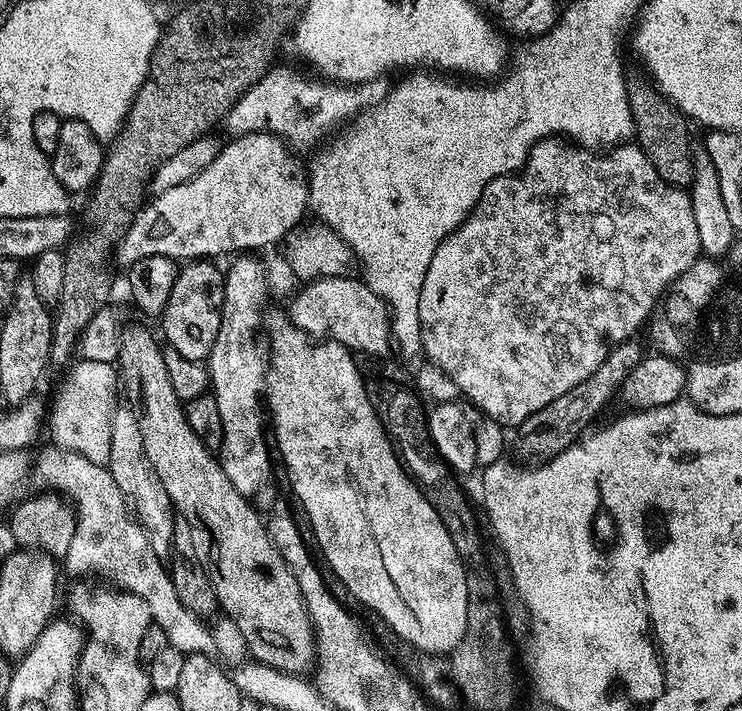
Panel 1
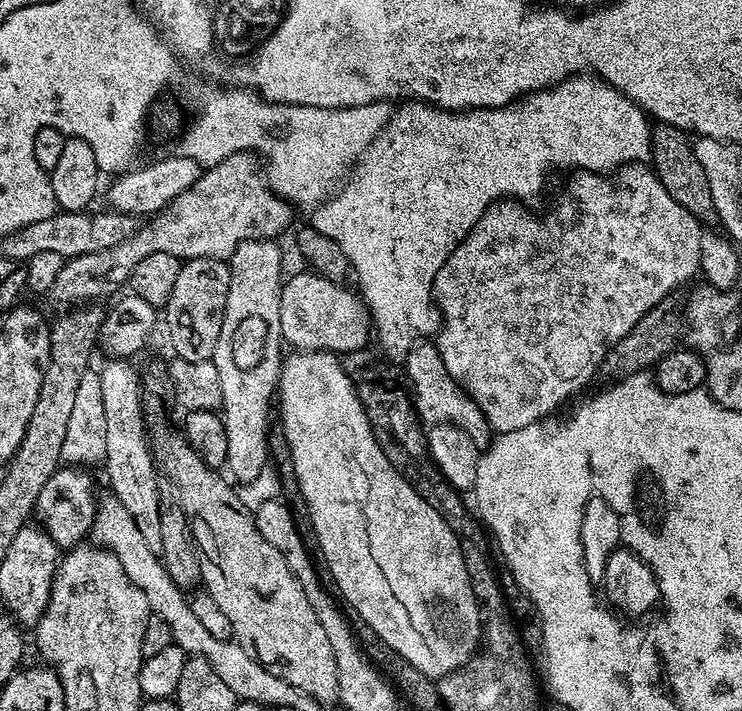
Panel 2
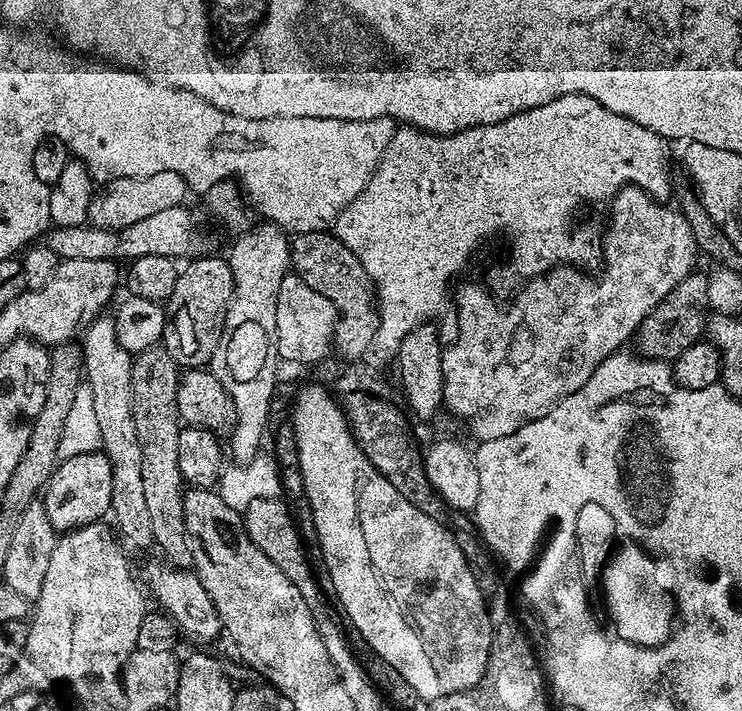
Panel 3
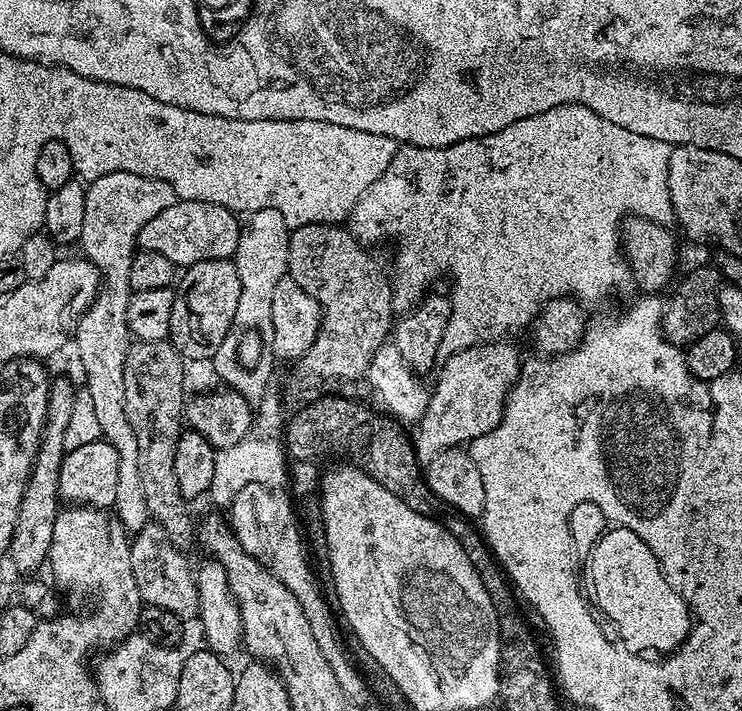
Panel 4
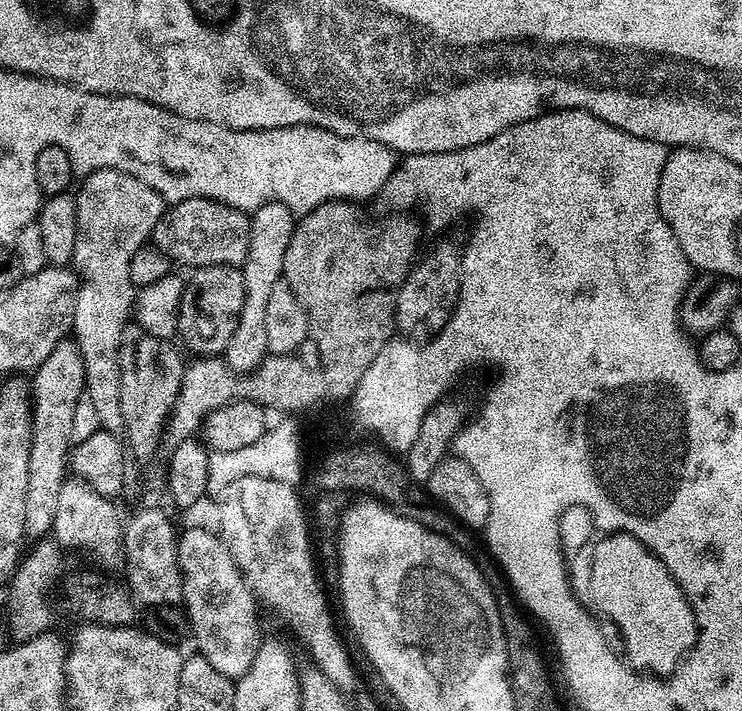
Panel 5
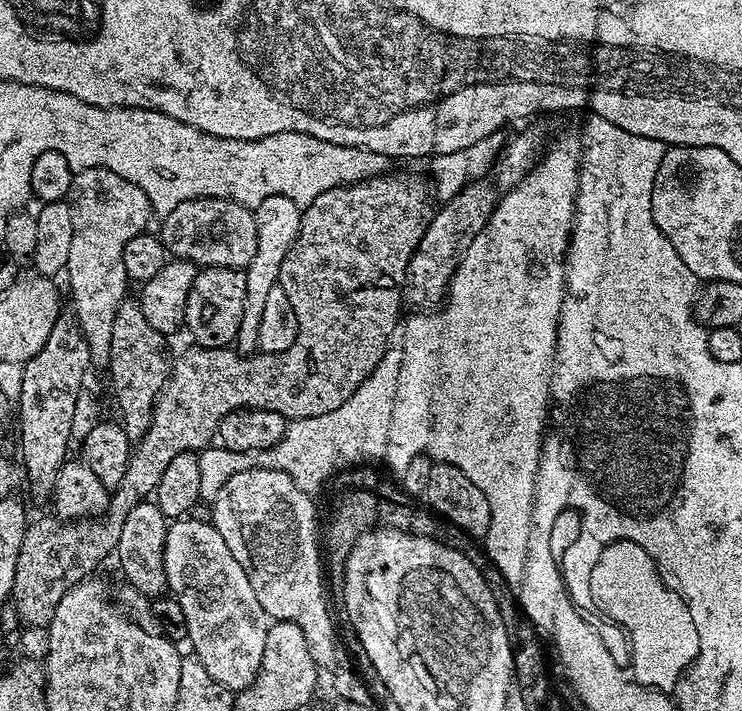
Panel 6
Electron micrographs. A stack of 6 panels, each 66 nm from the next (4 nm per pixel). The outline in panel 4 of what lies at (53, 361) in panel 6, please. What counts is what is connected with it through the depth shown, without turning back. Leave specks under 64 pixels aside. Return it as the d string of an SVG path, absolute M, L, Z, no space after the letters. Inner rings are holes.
M68 380L51 381L48 390L48 418L44 421L44 432L40 435L40 445L32 463L32 473L28 476L28 485L22 494L22 506L18 506L18 522L14 526L14 538L10 549L12 564L24 574L36 574L45 567L50 542L54 538L54 522L60 513L62 501L58 490L58 472L62 470L64 442L66 440L66 422L74 407L77 385Z

